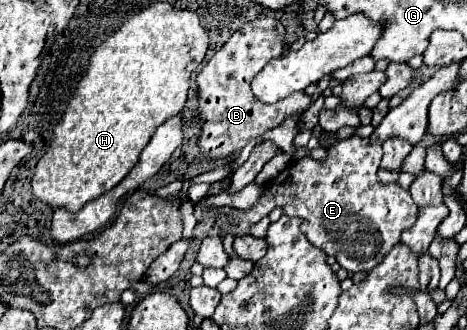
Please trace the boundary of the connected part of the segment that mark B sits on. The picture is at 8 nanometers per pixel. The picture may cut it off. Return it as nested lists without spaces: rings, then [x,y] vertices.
[[[260,16],[254,22],[244,24],[232,38],[206,62],[202,72],[198,74],[198,92],[200,106],[198,116],[202,124],[202,136],[198,138],[198,146],[210,158],[226,158],[236,156],[250,140],[262,136],[266,130],[280,126],[288,116],[294,116],[300,110],[310,106],[310,96],[304,92],[292,94],[276,104],[262,104],[254,98],[250,90],[252,78],[276,56],[282,54],[284,48],[284,26],[268,16]]]

